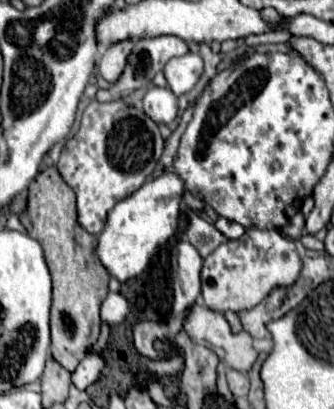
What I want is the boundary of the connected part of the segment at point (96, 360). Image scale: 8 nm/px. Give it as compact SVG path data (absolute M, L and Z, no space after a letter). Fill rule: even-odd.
M91 353L87 355L81 365L79 365L79 385L75 385L77 389L87 389L89 385L99 381L99 375L105 367L105 359L101 353Z

